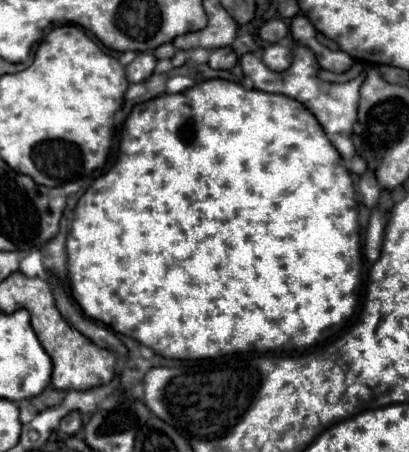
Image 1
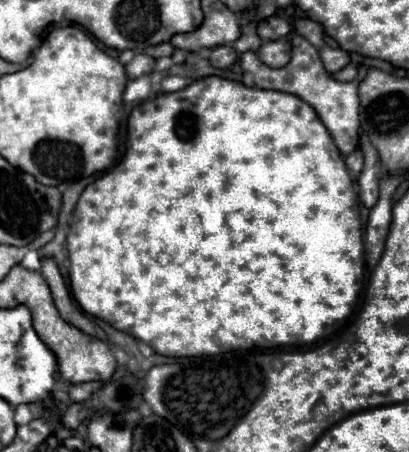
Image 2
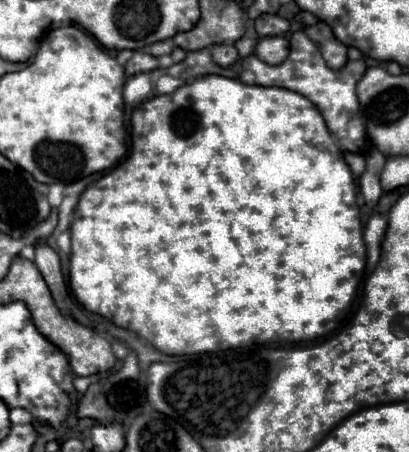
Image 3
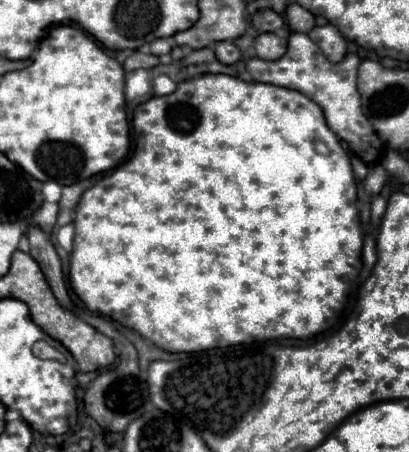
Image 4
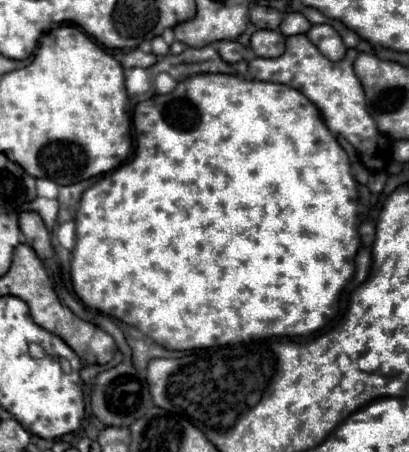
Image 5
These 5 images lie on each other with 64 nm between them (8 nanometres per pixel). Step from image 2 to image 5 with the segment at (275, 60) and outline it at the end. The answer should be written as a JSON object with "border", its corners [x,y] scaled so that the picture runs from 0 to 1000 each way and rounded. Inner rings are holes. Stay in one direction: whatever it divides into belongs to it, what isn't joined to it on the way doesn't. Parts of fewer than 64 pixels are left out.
{"border":[[[631,66],[611,84],[611,102],[636,128],[675,128],[694,119],[694,75],[675,66]]]}

